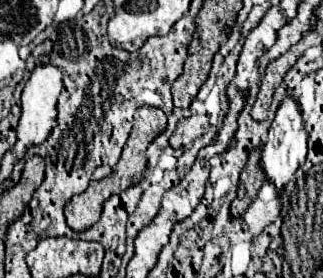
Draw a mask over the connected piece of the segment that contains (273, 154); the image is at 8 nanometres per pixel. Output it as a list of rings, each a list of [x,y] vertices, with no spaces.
[[[287,95],[275,113],[275,119],[269,127],[269,139],[267,139],[263,153],[261,153],[261,161],[263,161],[263,169],[265,169],[267,179],[273,181],[277,189],[283,189],[285,183],[293,177],[293,173],[299,169],[299,165],[305,161],[305,155],[307,155],[305,121],[303,121],[299,103],[291,95]]]

